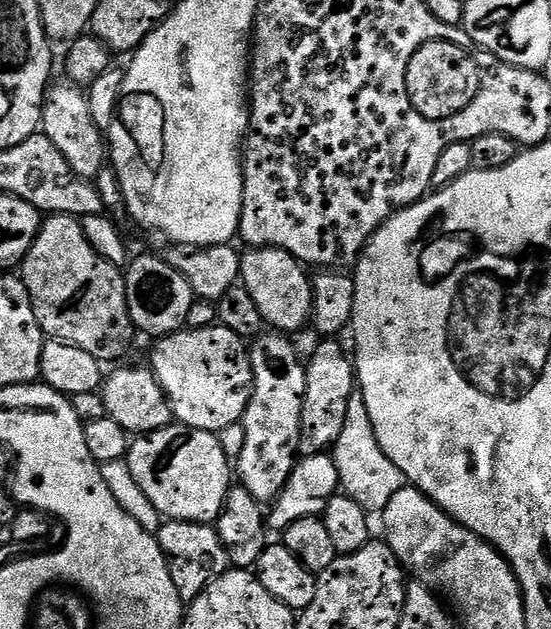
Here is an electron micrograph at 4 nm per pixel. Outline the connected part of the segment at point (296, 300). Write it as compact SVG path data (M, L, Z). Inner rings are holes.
M250 249L241 258L240 283L248 291L260 310L263 322L284 335L294 335L309 324L311 315L311 283L301 262L282 249Z

